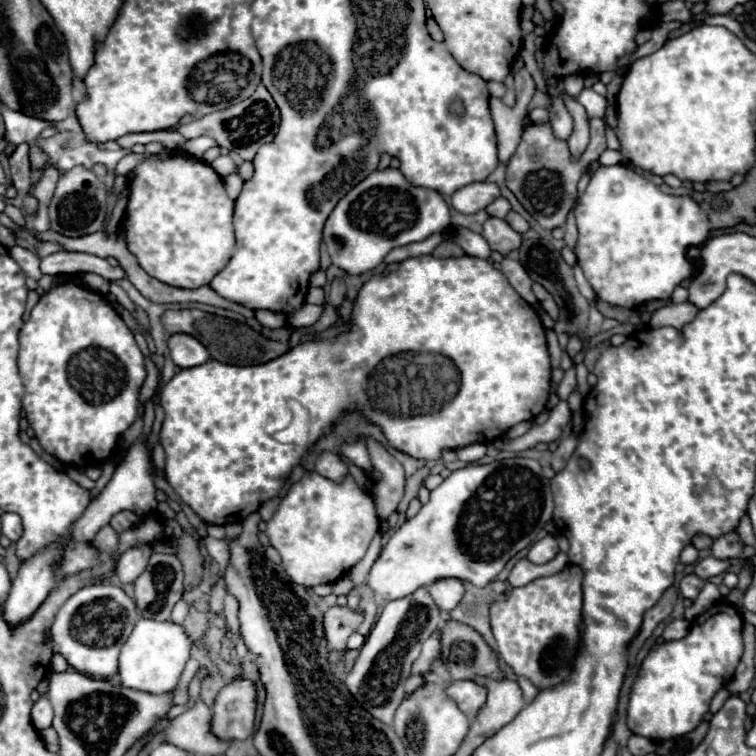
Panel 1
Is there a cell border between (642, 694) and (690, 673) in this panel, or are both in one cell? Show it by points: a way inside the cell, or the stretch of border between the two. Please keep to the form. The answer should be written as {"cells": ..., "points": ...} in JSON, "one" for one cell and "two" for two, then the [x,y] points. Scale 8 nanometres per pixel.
{"cells":"one","points":[[666,678]]}

